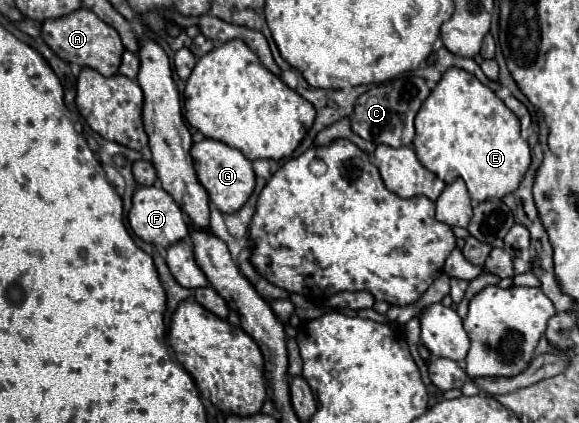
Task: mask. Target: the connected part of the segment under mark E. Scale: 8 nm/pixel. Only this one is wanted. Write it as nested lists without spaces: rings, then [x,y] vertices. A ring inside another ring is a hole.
[[[451,67],[423,101],[415,117],[415,153],[445,183],[463,177],[473,201],[505,197],[519,187],[531,163],[531,149],[519,135],[519,117],[475,75]]]

